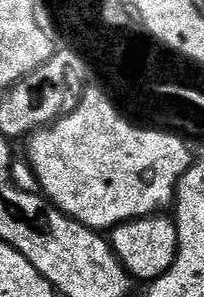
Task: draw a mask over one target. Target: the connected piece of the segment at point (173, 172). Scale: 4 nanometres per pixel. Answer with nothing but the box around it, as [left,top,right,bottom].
[27,88,185,232]

